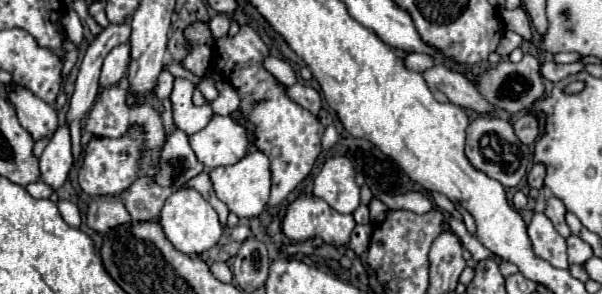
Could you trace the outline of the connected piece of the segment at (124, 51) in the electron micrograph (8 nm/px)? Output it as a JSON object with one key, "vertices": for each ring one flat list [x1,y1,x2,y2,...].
{"vertices":[[120,44,120,46,112,48,102,64,102,74,100,74,100,82,98,82,100,88,108,88,108,86,116,84,126,74,128,64,130,64,130,46]]}

